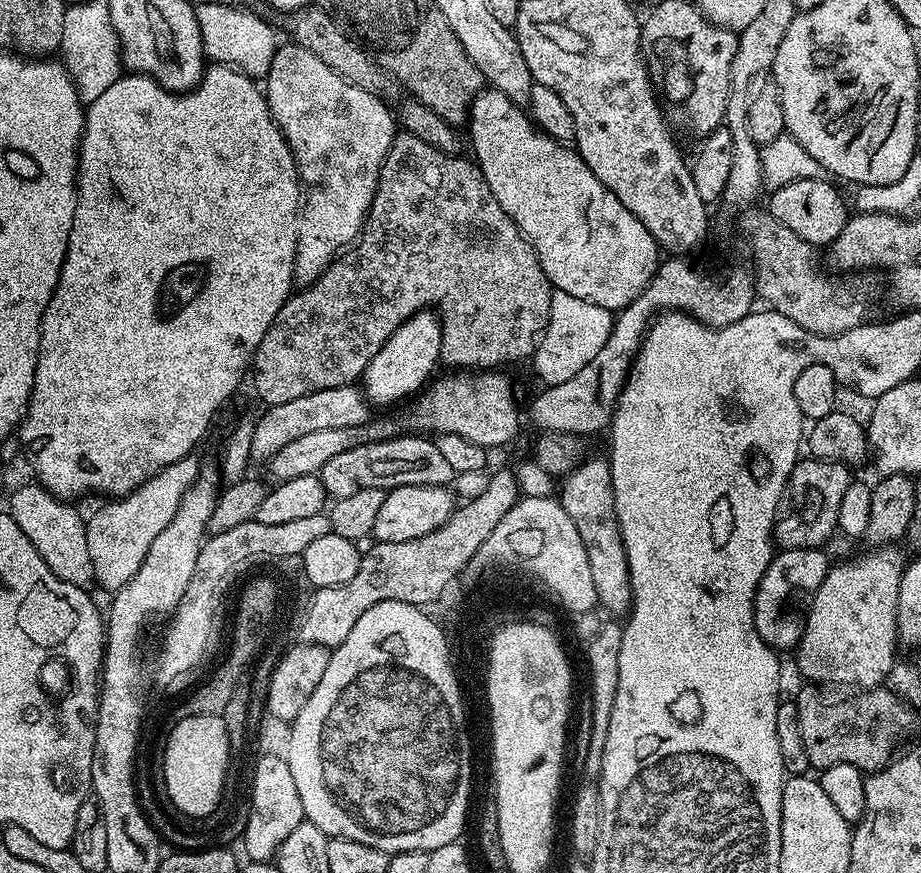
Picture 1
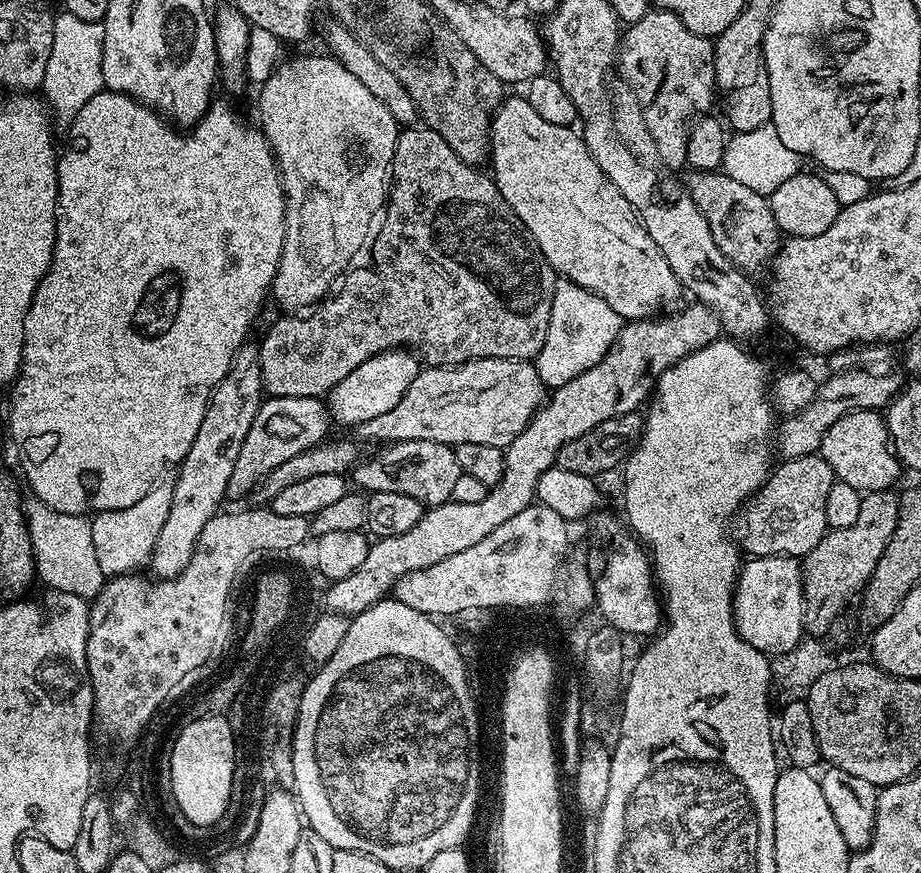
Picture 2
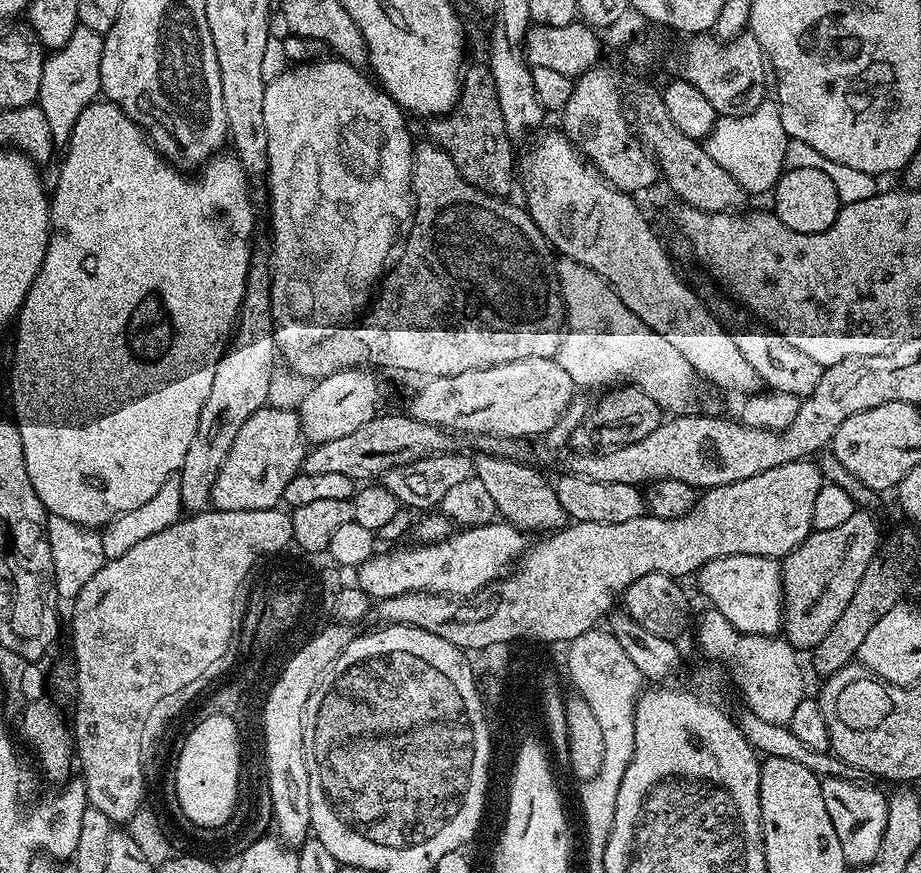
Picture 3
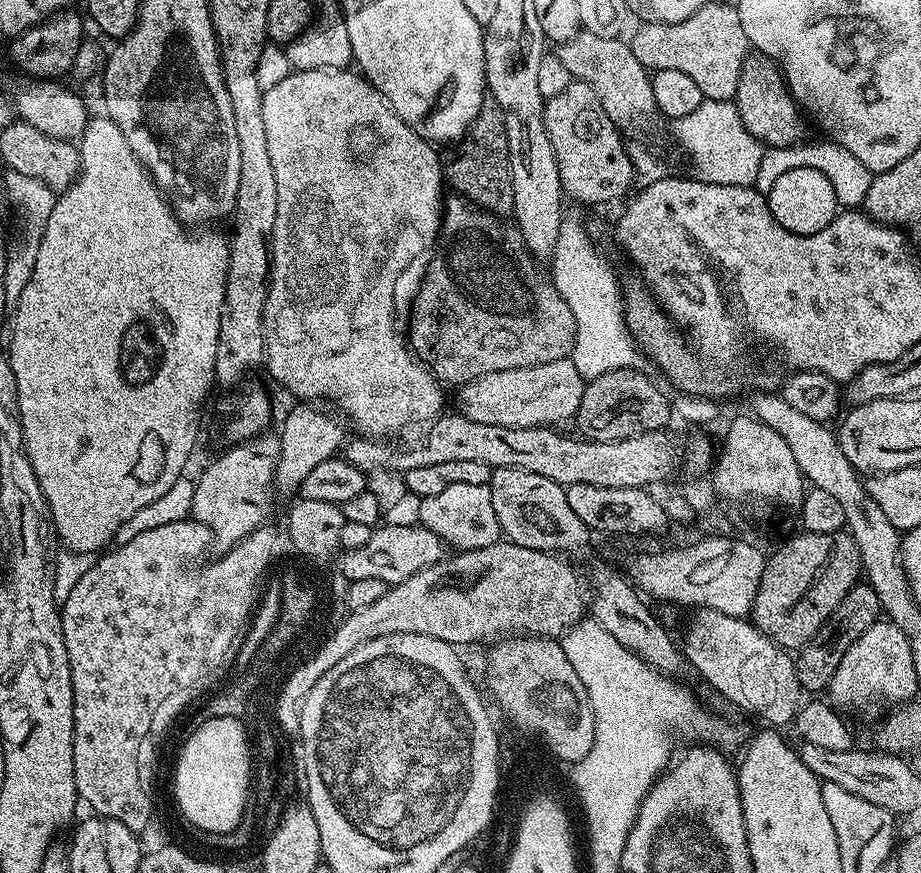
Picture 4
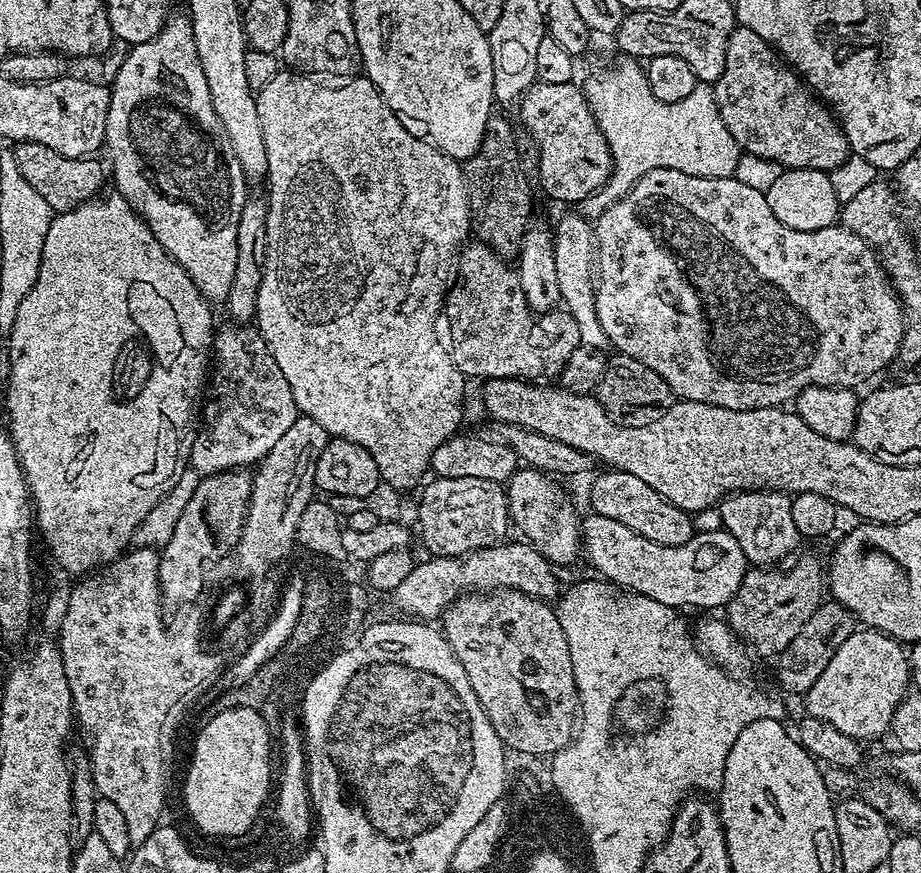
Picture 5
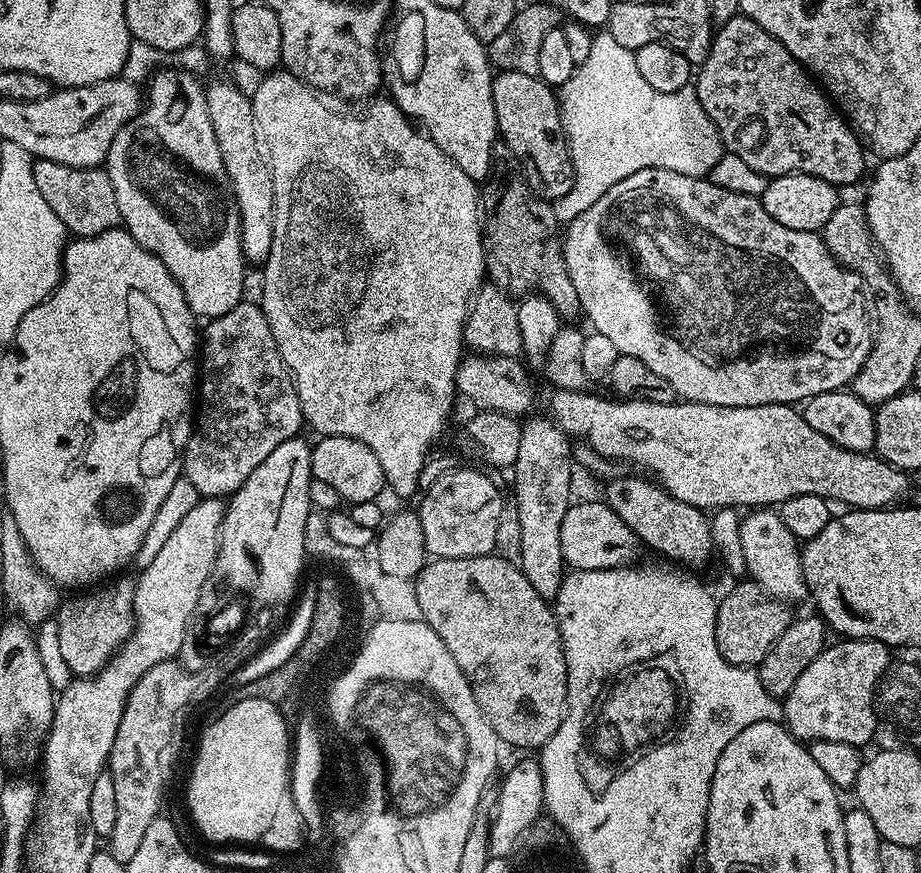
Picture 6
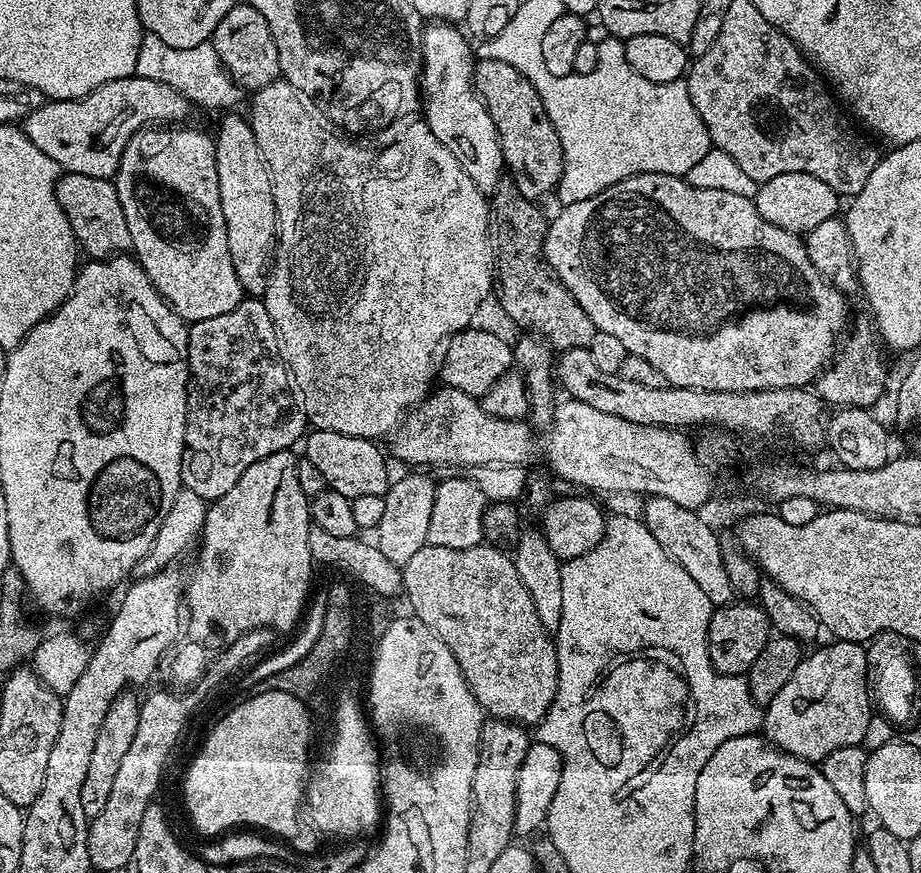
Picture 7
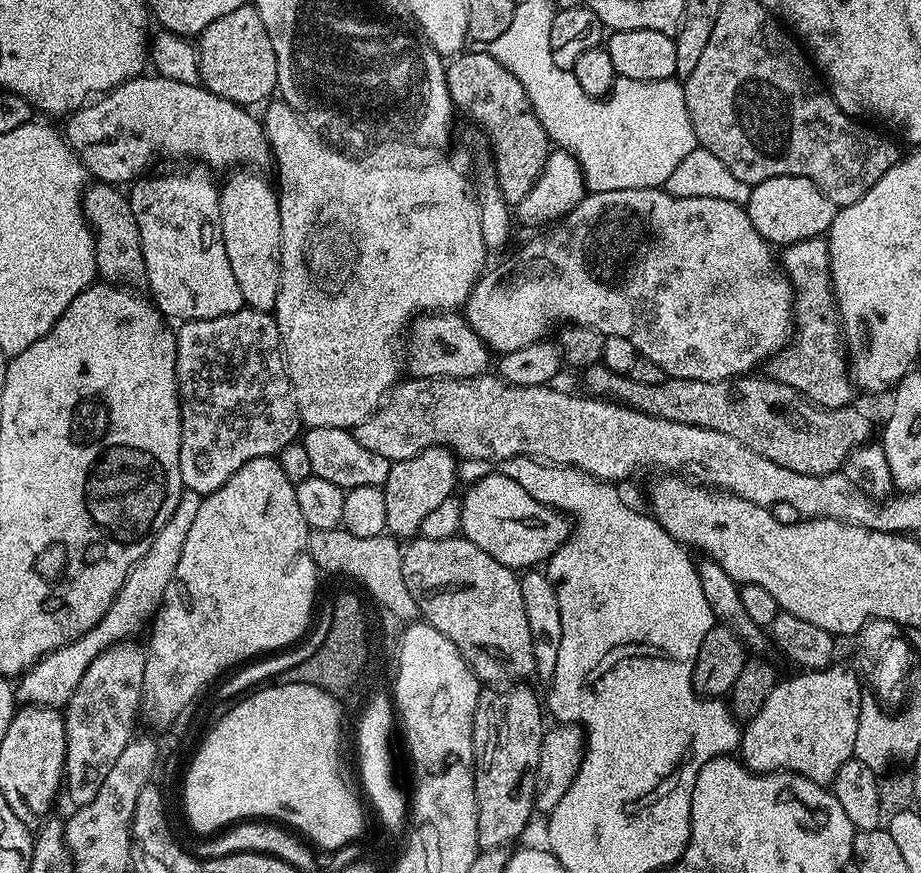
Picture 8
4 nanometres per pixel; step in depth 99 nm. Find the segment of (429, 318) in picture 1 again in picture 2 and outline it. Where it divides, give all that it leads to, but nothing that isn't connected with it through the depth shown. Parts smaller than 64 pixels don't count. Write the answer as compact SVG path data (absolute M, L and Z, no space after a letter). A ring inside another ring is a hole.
M393 350L380 352L372 356L358 370L350 370L338 386L334 386L326 397L326 407L331 419L340 424L355 426L370 422L370 418L378 418L378 414L386 414L386 410L394 410L398 402L402 402L402 394L414 382L414 378L422 370L422 364L411 351Z

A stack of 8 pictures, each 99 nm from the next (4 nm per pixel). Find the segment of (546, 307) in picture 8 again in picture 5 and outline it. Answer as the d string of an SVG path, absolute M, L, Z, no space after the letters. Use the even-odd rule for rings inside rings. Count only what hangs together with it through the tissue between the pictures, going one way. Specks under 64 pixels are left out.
M655 168L594 221L594 231L595 247L598 249L596 312L607 343L616 347L617 353L638 358L638 362L646 362L654 374L658 374L672 387L680 400L693 400L726 410L784 406L795 401L797 394L810 386L859 389L859 384L878 375L900 353L904 305L897 298L891 280L868 242L843 226L813 232L790 230L790 226L782 226L782 222L774 218L774 210L770 210L765 193L745 186L735 176L702 178L694 174L682 174L682 170Z

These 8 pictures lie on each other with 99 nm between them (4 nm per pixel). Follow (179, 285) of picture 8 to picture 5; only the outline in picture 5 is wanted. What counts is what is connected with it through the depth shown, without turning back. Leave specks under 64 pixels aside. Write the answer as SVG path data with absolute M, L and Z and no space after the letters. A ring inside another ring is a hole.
M173 15L163 30L150 42L131 45L127 49L128 57L120 64L120 70L110 83L110 97L108 100L108 113L106 114L106 134L104 143L106 153L112 159L110 174L114 176L115 189L126 198L126 202L136 213L148 223L148 229L158 238L158 242L171 256L186 270L186 274L198 286L204 299L209 302L227 301L230 294L230 282L234 282L234 269L238 267L238 218L242 218L242 206L249 199L249 185L244 179L244 171L234 154L234 146L226 134L226 126L222 126L222 118L218 118L218 110L214 110L214 101L210 98L210 82L206 82L206 70L202 70L198 58L198 46L192 33L192 21L187 15Z

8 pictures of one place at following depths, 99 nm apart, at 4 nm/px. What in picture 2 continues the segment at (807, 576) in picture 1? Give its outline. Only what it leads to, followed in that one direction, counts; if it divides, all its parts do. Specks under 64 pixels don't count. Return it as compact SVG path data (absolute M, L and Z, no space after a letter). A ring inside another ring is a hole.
M758 556L747 559L736 577L736 590L732 594L732 613L736 633L756 650L775 658L786 654L804 637L804 573L803 565L793 556Z

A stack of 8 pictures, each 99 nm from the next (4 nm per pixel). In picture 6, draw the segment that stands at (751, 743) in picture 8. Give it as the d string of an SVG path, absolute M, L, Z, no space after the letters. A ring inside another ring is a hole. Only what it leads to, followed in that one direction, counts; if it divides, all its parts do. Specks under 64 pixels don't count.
M840 638L837 641L820 651L783 697L783 723L801 742L825 740L865 746L876 732L878 685L890 667L890 648L877 640Z

